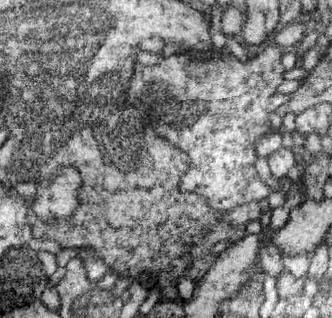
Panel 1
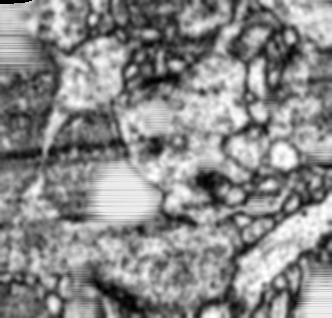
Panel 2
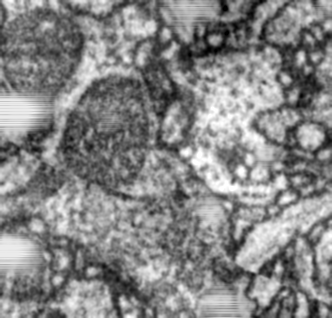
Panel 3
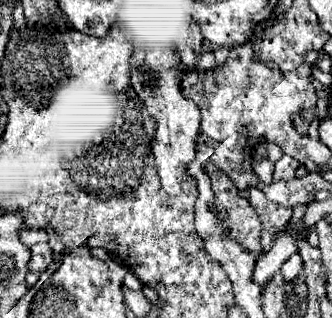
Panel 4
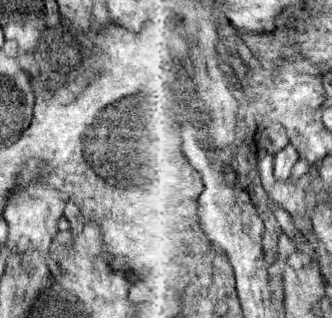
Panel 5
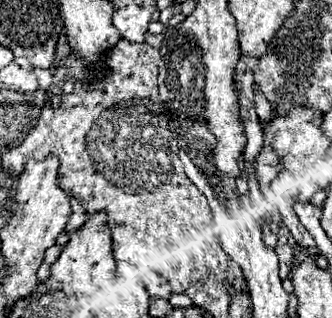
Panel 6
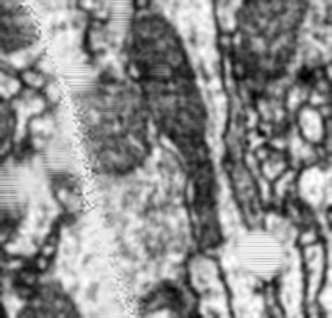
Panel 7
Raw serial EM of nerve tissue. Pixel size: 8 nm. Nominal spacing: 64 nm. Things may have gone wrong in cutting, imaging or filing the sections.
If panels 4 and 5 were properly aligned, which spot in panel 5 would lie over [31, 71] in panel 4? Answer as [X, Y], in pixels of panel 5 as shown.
[61, 58]

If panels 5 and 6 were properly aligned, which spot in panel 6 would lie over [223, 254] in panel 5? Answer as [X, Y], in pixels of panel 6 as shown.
[240, 275]

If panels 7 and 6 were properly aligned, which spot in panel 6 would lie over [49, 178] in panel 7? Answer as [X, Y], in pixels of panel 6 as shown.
[62, 171]

